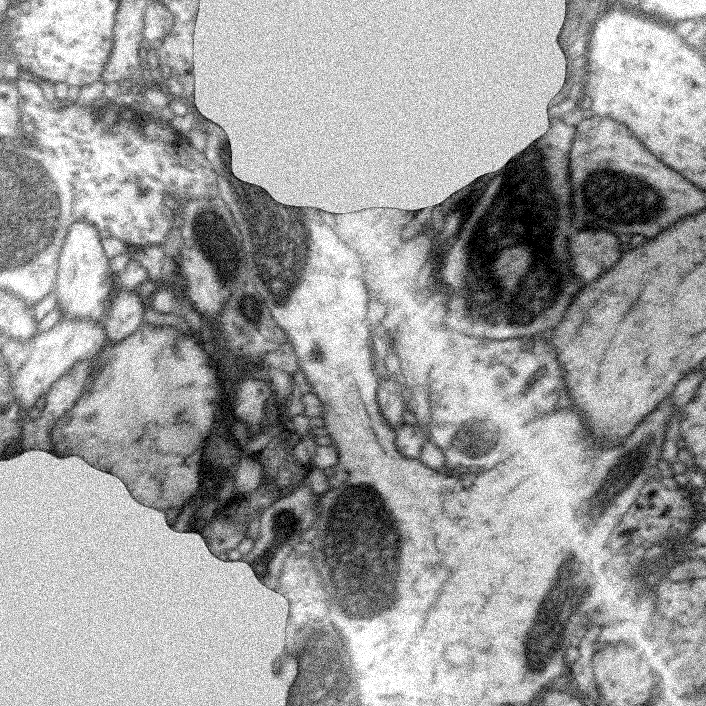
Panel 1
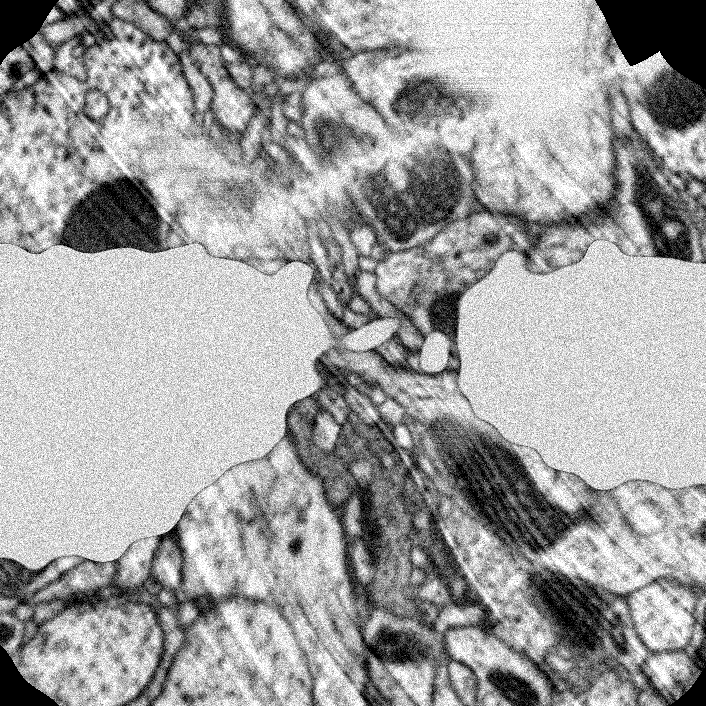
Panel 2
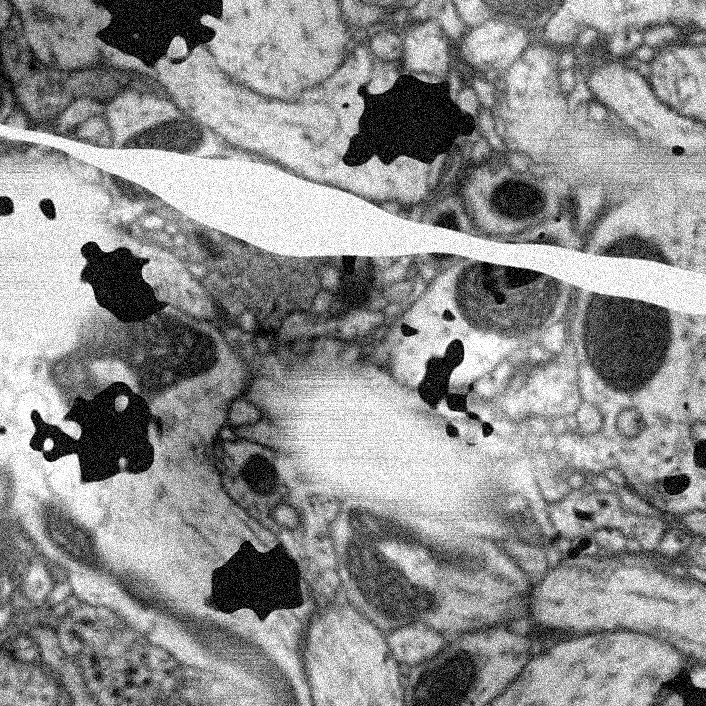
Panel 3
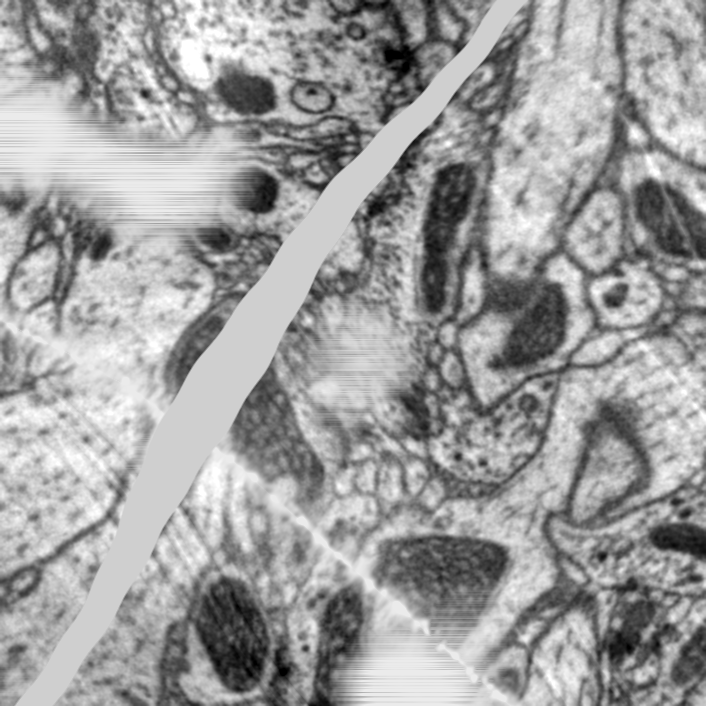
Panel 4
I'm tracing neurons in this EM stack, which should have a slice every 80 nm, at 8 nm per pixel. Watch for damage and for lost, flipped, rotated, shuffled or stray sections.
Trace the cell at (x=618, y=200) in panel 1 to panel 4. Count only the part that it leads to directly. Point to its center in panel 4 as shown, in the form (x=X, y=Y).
(x=700, y=223)

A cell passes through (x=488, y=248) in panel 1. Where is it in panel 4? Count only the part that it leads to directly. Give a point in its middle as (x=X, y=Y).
(x=513, y=345)

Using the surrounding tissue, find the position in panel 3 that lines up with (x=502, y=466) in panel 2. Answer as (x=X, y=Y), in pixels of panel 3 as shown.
(x=157, y=364)

